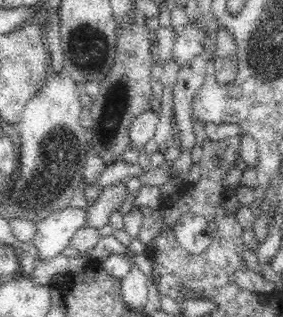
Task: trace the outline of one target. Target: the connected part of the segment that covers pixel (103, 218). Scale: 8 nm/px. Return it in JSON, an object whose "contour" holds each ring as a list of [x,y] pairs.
{"contour":[[[125,183],[103,187],[97,200],[92,205],[87,206],[85,226],[98,230],[102,229],[104,225],[108,225],[110,215],[119,209],[127,194]]]}

